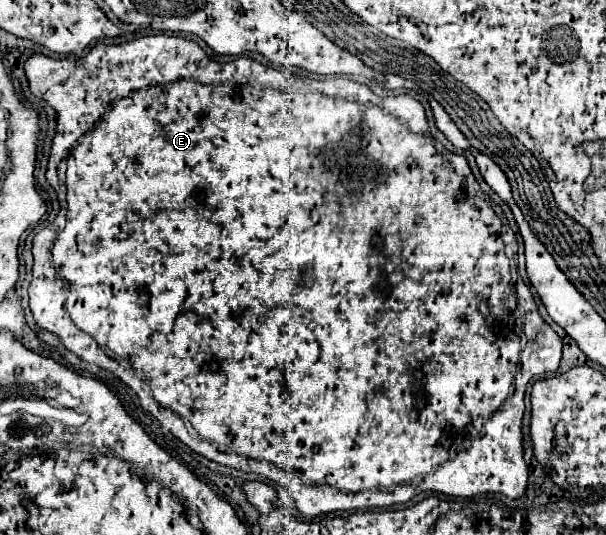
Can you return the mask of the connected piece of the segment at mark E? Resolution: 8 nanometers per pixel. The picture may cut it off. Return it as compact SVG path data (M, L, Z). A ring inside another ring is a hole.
M151 35L151 37L141 37L141 39L135 39L135 41L129 41L129 43L121 43L121 45L103 45L103 43L97 43L97 45L95 45L95 47L93 47L93 49L91 49L91 51L89 51L89 53L87 53L87 55L85 55L85 57L79 57L79 59L61 59L61 61L57 61L57 59L51 59L51 57L47 57L47 55L33 55L33 57L31 57L31 59L27 59L27 63L25 63L25 73L27 73L27 79L29 79L29 85L31 85L31 93L33 93L33 95L37 95L37 97L41 97L41 99L45 99L45 101L47 101L47 103L49 103L49 105L51 105L51 107L53 107L53 109L55 109L55 111L57 111L57 135L55 135L55 139L53 139L53 147L51 147L51 155L49 155L49 167L47 167L47 179L49 179L49 183L51 183L51 185L53 185L53 189L55 189L55 191L57 191L57 195L59 195L59 203L61 203L61 211L59 211L59 215L57 215L57 219L55 219L55 221L53 221L53 223L51 223L51 225L49 225L49 227L45 227L45 229L43 229L43 231L39 231L39 233L37 233L37 235L35 235L35 239L33 239L33 255L35 255L35 265L33 265L33 281L31 281L31 285L29 285L29 307L31 307L31 311L33 311L33 317L35 317L35 321L37 321L37 325L39 325L39 327L41 327L41 329L47 329L47 331L51 331L51 333L55 333L55 335L57 335L57 337L59 337L59 339L61 339L61 341L63 341L63 345L65 345L65 347L67 347L67 349L69 349L69 351L73 351L73 353L75 353L75 355L77 355L77 357L81 357L81 359L83 359L83 361L87 361L87 363L95 363L95 365L99 365L99 367L103 367L103 369L109 369L109 371L111 371L111 373L113 373L113 375L117 375L117 377L119 377L119 379L121 379L121 381L123 381L123 383L127 383L127 385L129 385L129 387L131 387L131 389L133 389L133 391L135 391L135 393L137 393L137 395L139 395L139 399L141 399L141 407L143 407L143 409L145 409L145 411L149 411L149 413L151 413L151 415L153 415L153 417L155 417L155 419L157 419L157 421L159 421L159 423L161 423L161 425L163 425L163 427L167 427L167 429L169 429L169 431L171 431L171 433L173 433L173 435L175 435L175 437L177 437L177 439L181 439L181 441L183 441L183 443L185 443L185 445L187 445L187 447L191 447L191 449L193 449L193 451L195 451L195 453L199 453L199 455L203 455L203 457L207 457L207 459L209 459L209 461L215 461L215 463L219 463L219 465L227 465L227 467L235 467L235 469L241 469L241 471L251 471L251 473L261 473L261 475L265 475L265 463L267 463L267 461L269 461L269 463L271 463L271 464L272 464L272 465L275 465L275 466L274 466L274 467L279 467L279 469L283 469L283 471L289 471L289 473L297 473L297 475L295 475L295 485L293 485L293 493L291 493L291 491L292 491L292 485L291 485L291 487L287 487L287 488L288 488L288 489L289 489L289 490L290 490L290 495L291 495L291 497L292 497L292 498L293 498L293 500L294 500L294 501L295 501L295 504L296 504L296 507L297 507L297 509L299 509L299 511L301 511L301 515L305 515L305 519L313 519L313 517L317 517L317 515L323 515L323 513L333 513L333 511L353 511L353 509L355 509L355 511L359 511L359 509L371 509L371 507L391 507L391 505L401 505L401 503L407 503L407 501L409 501L409 499L411 499L411 497L413 497L413 495L417 495L417 493L421 493L421 491L433 491L433 489L435 489L435 491L439 491L439 493L445 493L445 495L455 495L455 497L473 497L473 495L475 495L475 493L503 493L503 495L507 495L507 497L511 497L511 499L519 499L519 497L521 497L521 495L523 495L523 493L525 493L525 491L527 491L527 481L529 481L529 471L527 471L527 465L525 465L525 459L523 459L523 433L521 433L521 425L523 425L523 413L525 413L525 401L524 401L524 397L525 397L525 389L527 389L527 383L529 383L529 381L531 381L531 379L533 379L533 377L535 377L535 375L543 375L543 373L555 373L555 371L557 371L557 367L559 367L559 359L561 359L561 345L563 345L563 343L561 343L561 337L559 337L559 335L557 335L557 333L555 333L555 331L553 331L553 329L551 329L551 326L550 326L550 325L549 325L549 324L547 324L547 323L546 323L546 322L545 322L545 321L544 321L544 319L543 319L543 318L542 318L542 317L541 317L541 315L540 315L540 314L539 314L539 311L538 311L538 307L537 307L537 305L536 305L536 303L535 303L535 301L534 301L534 298L533 298L533 295L532 295L532 294L531 294L531 292L530 292L530 290L529 290L529 288L528 288L528 286L527 286L527 285L526 285L526 284L525 284L525 283L524 283L524 281L523 281L523 283L518 283L518 280L519 280L519 278L521 278L521 277L520 277L520 275L519 275L519 273L518 273L518 267L517 267L517 264L516 264L516 262L515 262L515 261L514 261L514 260L511 260L511 259L509 259L509 258L508 258L508 257L507 257L507 256L506 256L506 255L505 255L505 253L503 253L503 239L501 239L501 219L499 219L499 217L497 217L497 215L495 215L495 211L493 211L493 209L491 209L491 207L489 207L489 203L487 203L487 201L485 201L485 199L481 199L481 197L479 197L479 195L477 195L477 193L475 193L475 191L473 191L473 189L471 189L471 187L469 187L469 185L467 185L467 183L465 183L465 179L459 179L459 175L455 175L455 171L453 171L453 167L451 167L451 163L449 163L449 161L447 161L447 157L445 157L445 155L441 155L441 153L439 153L439 151L437 151L437 149L435 149L435 145L433 145L433 141L431 141L431 139L429 139L429 137L423 137L423 135L431 135L431 133L429 133L429 129L427 129L427 117L425 117L425 109L423 109L423 105L421 105L421 103L419 103L419 101L417 101L417 99L413 99L413 97L409 97L409 95L397 95L397 97L379 97L379 95L375 95L375 93L373 93L373 91L371 91L371 89L369 89L369 87L367 87L367 85L361 85L361 83L358 83L358 82L355 82L355 81L349 81L349 79L341 79L341 77L337 77L337 79L325 79L325 81L319 81L319 79L311 79L311 77L301 77L301 75L293 75L293 73L291 73L291 79L289 79L289 83L287 83L287 77L285 77L285 73L281 73L281 71L277 71L277 69L273 69L273 67L267 67L267 65L261 65L261 63L257 63L257 61L253 61L253 59L251 59L251 57L239 57L239 59L235 59L235 61L231 61L231 63L217 63L217 61L211 61L211 59L209 59L209 57L207 57L207 55L205 55L205 51L203 51L203 49L201 49L201 47L199 47L199 45L197 45L197 43L195 43L195 41L189 41L189 39L183 39L183 37L169 37L169 35ZM65 157L67 157L67 181L65 181L65 183L67 183L67 201L65 201L65 183L63 183L63 181L59 181L59 177L57 177L57 165L59 165L59 163L61 163L61 159L65 159ZM427 339L429 339L429 343L431 343L431 345L433 345L433 357L431 357L431 359L429 359L429 357L427 357L427 359L425 359L425 353L427 353ZM419 357L423 357L423 359L421 359L421 363L417 363L417 367L419 367L419 365L421 365L421 371L417 371L417 373L421 373L421 377L417 377L417 373L415 373L415 367L413 367L413 365L415 365L415 363L409 363L409 359L413 359L413 361L415 361L415 359L419 359ZM415 385L421 385L421 387L423 387L423 389L421 389L421 391L423 391L423 393L425 393L425 405L421 405L421 407L419 407L419 409L413 409L413 401L411 401L411 397L413 397L413 393L411 393L411 391L413 391L413 389L411 389L411 387L415 387ZM435 467L439 467L439 469L437 469L437 471L435 471L435 473L431 473L431 475L427 475L427 479L415 479L415 477L419 477L419 475L425 475L425 473L429 473L429 471L433 471L433 469L435 469ZM298 475L301 475L301 477L303 477L303 479L305 479L305 481L309 481L309 483L327 483L327 485L306 485L306 484L304 484L304 483L303 483L303 482L302 482L302 481L301 481L301 479L299 479L299 476L298 476ZM383 487L391 487L391 491L365 491L365 489L383 489Z

